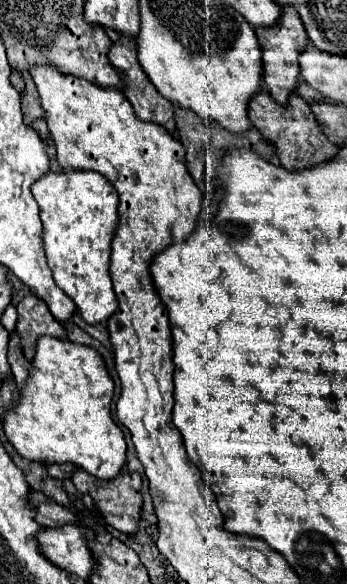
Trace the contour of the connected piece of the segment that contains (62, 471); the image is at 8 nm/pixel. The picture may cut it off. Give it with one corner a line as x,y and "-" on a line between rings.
46,464
46,466
48,466
50,476
54,478
70,478
72,472
76,470
74,464

